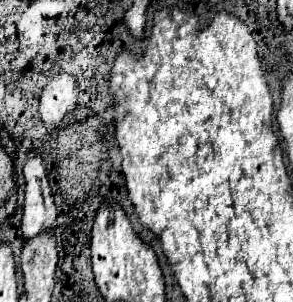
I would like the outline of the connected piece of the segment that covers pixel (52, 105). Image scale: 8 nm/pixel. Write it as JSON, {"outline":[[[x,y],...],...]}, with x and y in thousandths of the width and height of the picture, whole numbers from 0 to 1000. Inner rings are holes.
{"outline":[[[215,242],[201,255],[188,255],[140,315],[140,341],[133,341],[133,374],[140,394],[154,401],[154,421],[195,421],[215,387],[256,361],[263,348],[263,275],[256,255]]]}

